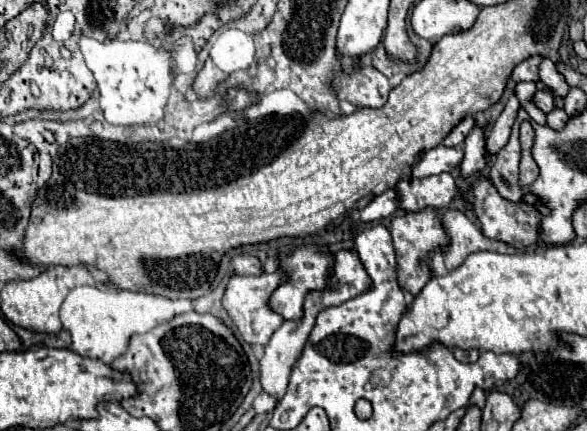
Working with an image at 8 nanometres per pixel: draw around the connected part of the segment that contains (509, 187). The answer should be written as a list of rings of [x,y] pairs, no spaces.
[[[521,109],[517,115],[517,121],[513,125],[509,143],[499,151],[497,161],[491,167],[491,181],[493,185],[497,185],[497,191],[509,199],[509,201],[517,201],[519,197],[523,197],[527,193],[527,187],[519,185],[519,157],[521,157],[521,145],[519,145],[519,125],[521,121],[529,119],[527,111]]]

